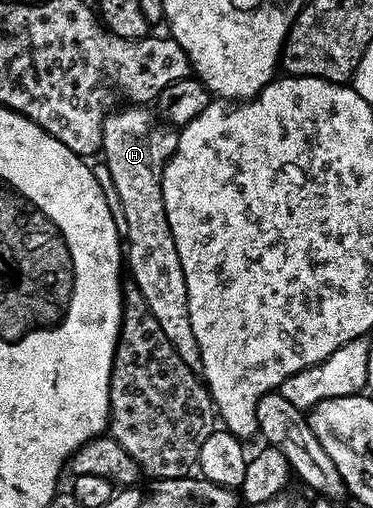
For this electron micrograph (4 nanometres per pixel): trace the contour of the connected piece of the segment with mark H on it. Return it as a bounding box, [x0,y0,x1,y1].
[100,104,200,371]

